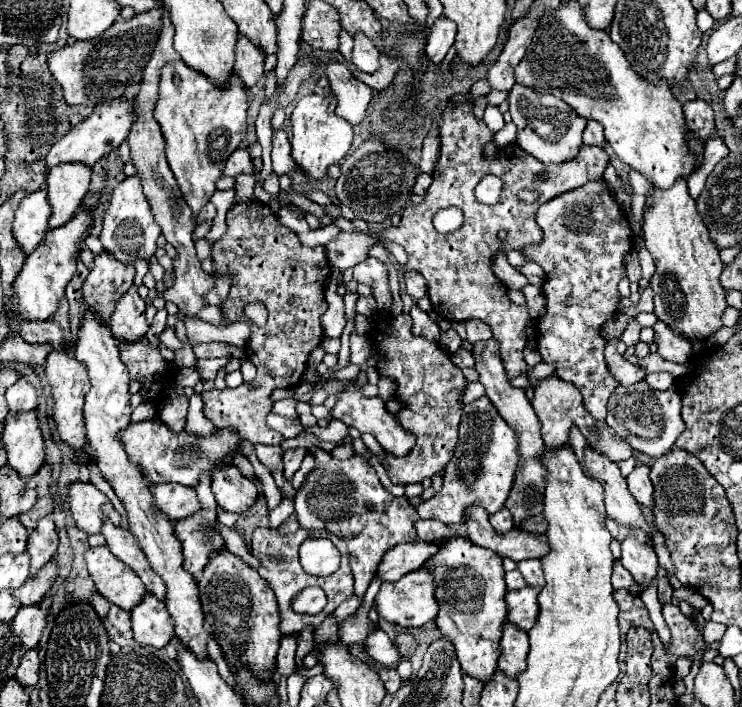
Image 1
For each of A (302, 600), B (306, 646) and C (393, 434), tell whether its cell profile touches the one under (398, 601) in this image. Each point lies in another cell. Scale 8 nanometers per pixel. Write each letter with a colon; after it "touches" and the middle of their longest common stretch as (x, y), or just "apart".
A: apart
B: apart
C: apart

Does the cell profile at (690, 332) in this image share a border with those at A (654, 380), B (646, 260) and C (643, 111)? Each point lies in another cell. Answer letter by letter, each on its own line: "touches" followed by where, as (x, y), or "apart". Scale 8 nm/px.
A: apart
B: touches (653, 260)
C: touches (670, 185)

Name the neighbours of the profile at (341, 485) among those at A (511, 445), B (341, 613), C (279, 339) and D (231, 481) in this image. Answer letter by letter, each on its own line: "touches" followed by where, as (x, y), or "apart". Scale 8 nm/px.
A: touches (417, 513)
B: touches (357, 598)
C: apart
D: apart

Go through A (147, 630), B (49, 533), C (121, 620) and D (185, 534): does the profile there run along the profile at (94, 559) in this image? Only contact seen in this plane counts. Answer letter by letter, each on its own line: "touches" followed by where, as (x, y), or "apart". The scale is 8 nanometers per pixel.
A: touches (138, 603)
B: apart
C: touches (120, 607)
D: apart

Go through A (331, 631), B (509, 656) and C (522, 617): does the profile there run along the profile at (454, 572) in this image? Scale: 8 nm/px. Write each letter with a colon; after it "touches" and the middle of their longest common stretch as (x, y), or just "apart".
A: apart
B: touches (500, 647)
C: touches (507, 606)

